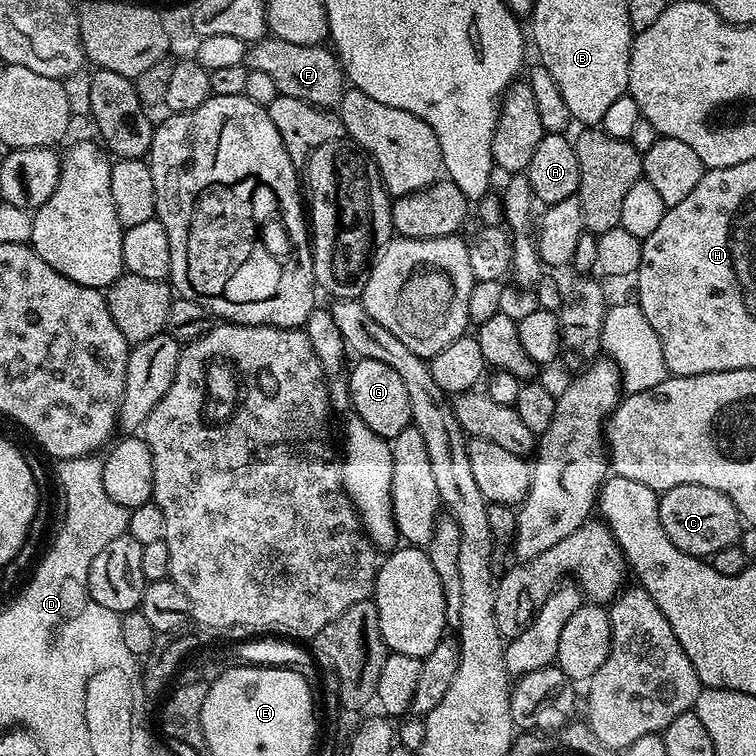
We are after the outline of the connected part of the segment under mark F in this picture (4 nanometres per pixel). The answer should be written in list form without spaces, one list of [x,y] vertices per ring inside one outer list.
[[[265,38],[251,45],[246,64],[249,69],[262,71],[271,77],[279,95],[298,98],[315,108],[335,109],[346,91],[344,70],[335,51],[328,46],[294,46],[294,42]]]

